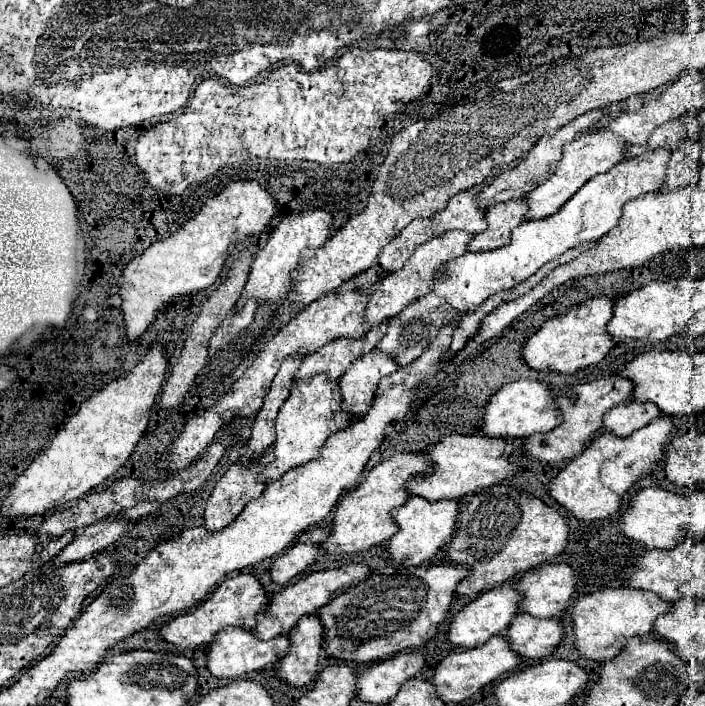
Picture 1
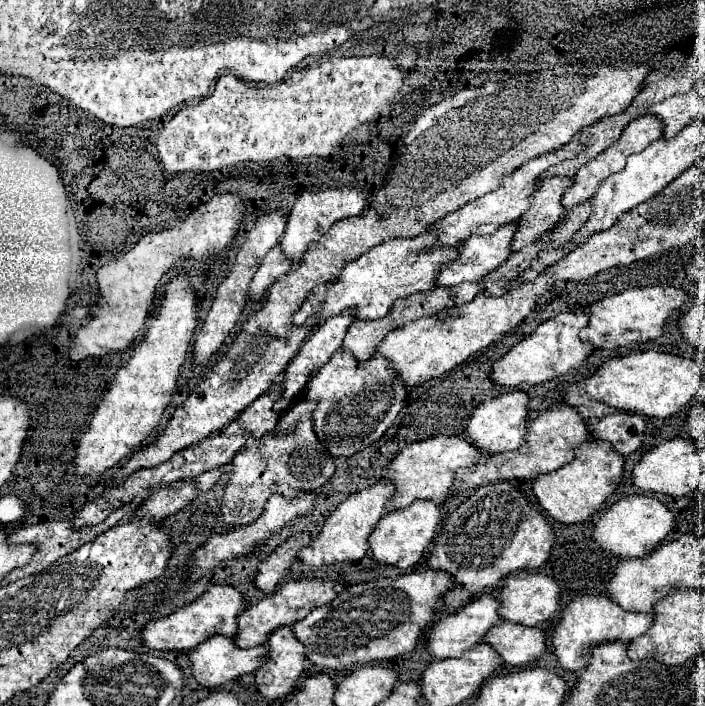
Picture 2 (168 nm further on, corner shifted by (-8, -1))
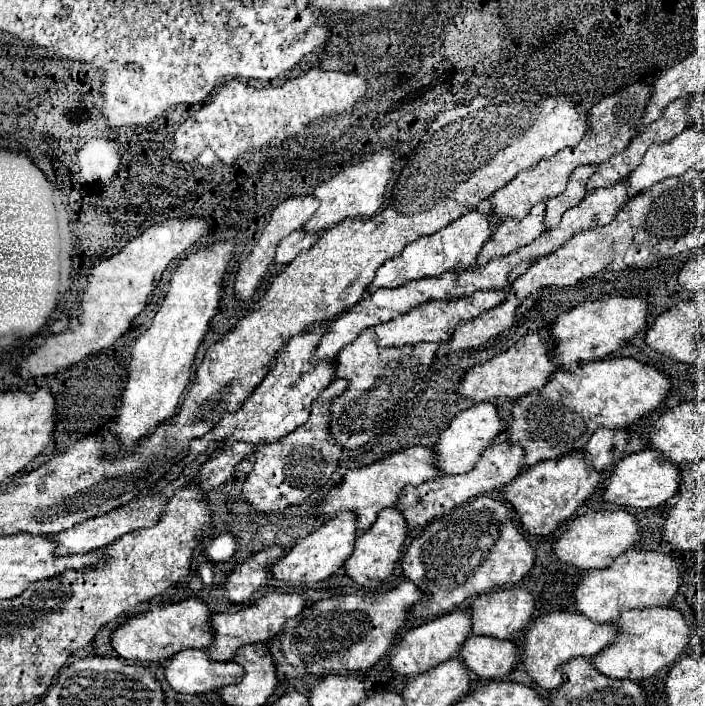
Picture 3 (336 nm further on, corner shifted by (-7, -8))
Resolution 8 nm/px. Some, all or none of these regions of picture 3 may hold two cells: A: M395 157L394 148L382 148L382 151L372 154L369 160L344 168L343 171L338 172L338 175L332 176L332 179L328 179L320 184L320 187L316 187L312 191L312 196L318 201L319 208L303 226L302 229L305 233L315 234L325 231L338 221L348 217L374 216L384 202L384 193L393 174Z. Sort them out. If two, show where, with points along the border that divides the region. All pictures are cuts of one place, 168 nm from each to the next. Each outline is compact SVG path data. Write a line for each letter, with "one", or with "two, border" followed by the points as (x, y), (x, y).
A: one

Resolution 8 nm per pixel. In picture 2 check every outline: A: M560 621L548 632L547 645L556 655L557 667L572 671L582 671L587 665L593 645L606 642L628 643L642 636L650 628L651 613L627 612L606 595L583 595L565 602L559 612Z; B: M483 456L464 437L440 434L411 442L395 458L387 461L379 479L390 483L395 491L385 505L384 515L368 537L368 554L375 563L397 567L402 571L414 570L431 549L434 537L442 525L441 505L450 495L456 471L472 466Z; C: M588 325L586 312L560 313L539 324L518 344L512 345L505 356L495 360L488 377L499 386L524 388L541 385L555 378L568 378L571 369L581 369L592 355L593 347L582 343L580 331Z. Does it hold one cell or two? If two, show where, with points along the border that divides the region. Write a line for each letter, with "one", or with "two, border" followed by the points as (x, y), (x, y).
A: one
B: two, border (440, 505), (433, 500), (420, 498), (406, 507), (393, 509), (385, 513)
C: one

